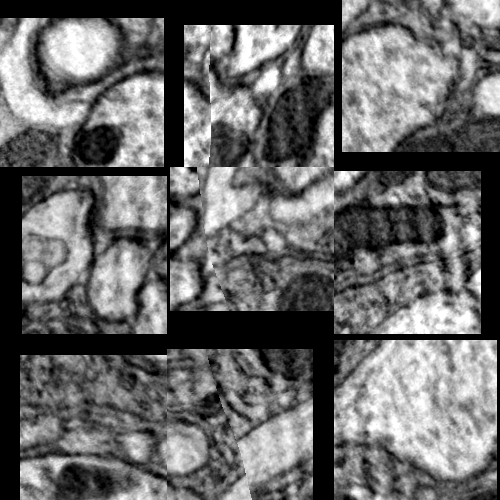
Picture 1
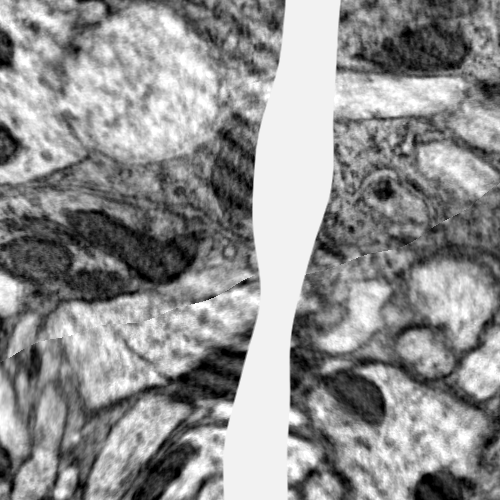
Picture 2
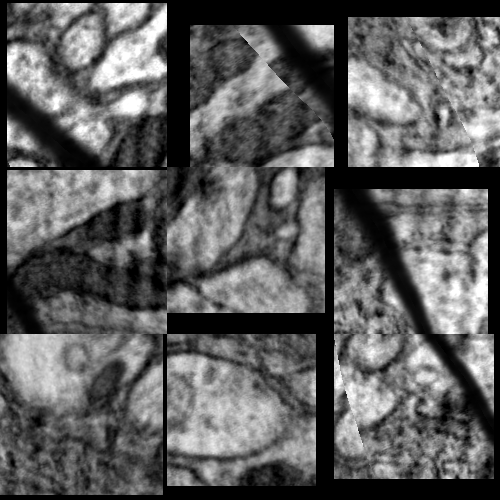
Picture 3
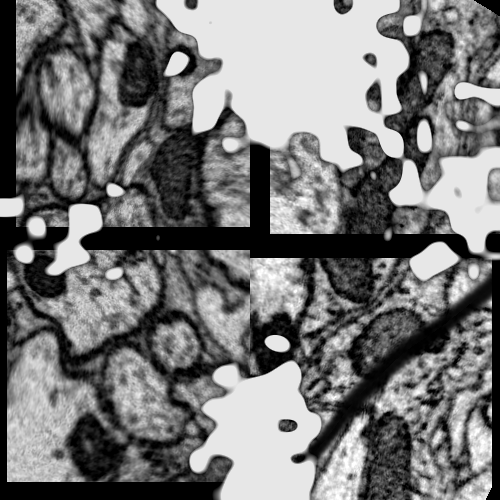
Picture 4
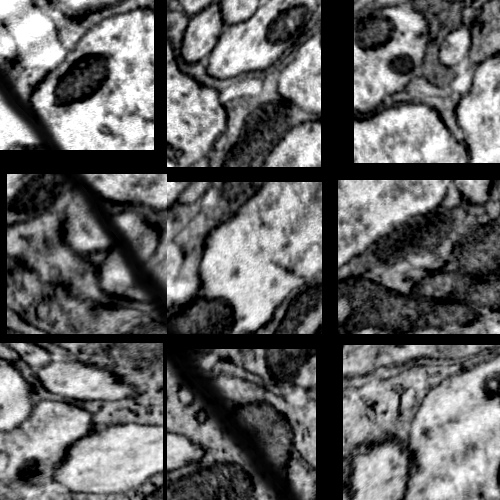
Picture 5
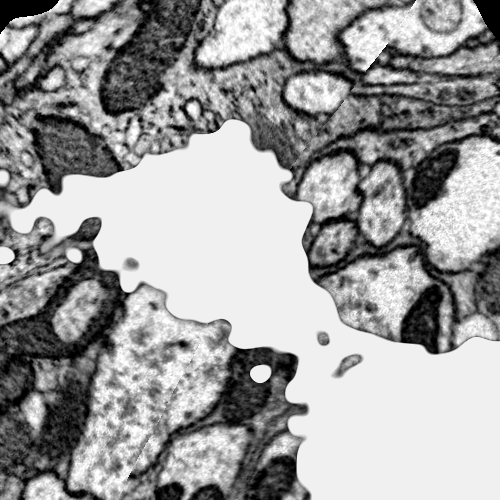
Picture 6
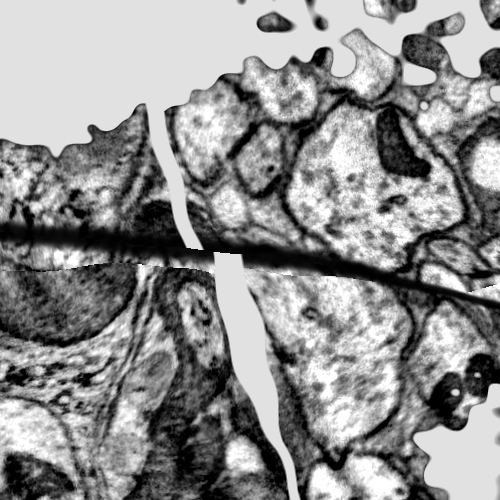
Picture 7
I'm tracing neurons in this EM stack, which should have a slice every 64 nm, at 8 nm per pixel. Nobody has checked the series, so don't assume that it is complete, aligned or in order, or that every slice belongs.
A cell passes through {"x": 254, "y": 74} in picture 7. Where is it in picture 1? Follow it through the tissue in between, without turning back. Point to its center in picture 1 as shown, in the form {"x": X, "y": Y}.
{"x": 117, "y": 273}

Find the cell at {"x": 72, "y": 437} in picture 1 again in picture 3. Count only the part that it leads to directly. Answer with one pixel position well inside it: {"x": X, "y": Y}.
{"x": 226, "y": 347}

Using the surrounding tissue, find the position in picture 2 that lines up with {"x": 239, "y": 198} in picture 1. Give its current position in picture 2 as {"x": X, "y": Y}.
{"x": 346, "y": 296}

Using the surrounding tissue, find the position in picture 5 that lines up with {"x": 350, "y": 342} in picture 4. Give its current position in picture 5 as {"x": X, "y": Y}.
{"x": 234, "y": 386}

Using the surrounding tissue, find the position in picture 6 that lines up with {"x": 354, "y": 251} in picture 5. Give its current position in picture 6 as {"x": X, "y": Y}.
{"x": 99, "y": 378}

